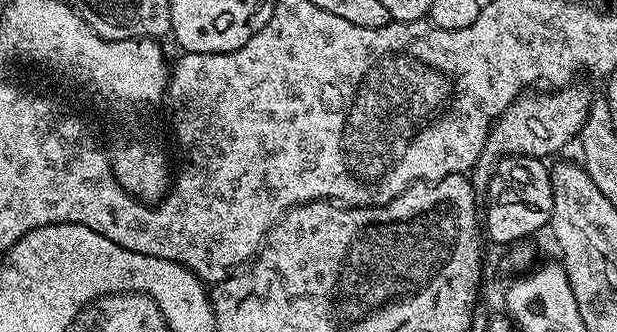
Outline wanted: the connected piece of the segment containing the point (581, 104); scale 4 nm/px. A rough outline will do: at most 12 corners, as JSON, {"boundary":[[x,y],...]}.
{"boundary":[[594,92],[525,93],[493,123],[470,172],[487,188],[506,155],[547,160],[579,136]]}

